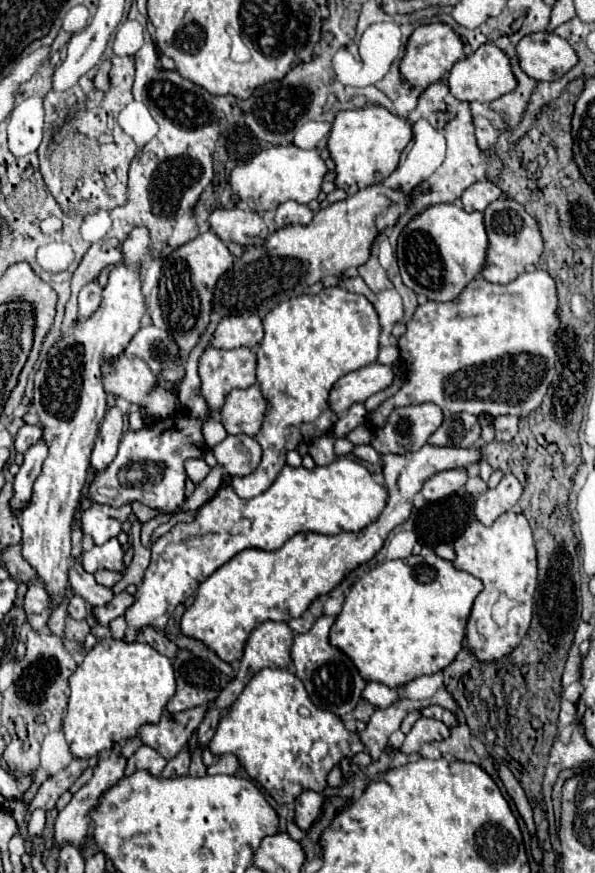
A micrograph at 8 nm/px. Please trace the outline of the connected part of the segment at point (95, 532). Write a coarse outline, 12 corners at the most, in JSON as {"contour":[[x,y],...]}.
{"contour":[[93,504],[83,512],[81,528],[103,544],[121,532],[131,506]]}

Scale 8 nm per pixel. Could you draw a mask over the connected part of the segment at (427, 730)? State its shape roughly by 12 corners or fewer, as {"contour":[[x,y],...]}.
{"contour":[[421,716],[407,734],[401,752],[413,754],[427,742],[443,740],[449,728]]}

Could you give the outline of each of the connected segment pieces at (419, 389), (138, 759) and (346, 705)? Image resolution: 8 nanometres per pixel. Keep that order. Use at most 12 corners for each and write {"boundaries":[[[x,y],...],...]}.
{"boundaries":[[[545,270],[419,304],[407,382],[369,412],[539,408],[555,376]],[[141,746],[129,760],[125,776],[147,770],[159,776],[167,760],[151,746]],[[321,616],[291,646],[295,676],[319,710],[345,716],[367,682],[329,644]]]}

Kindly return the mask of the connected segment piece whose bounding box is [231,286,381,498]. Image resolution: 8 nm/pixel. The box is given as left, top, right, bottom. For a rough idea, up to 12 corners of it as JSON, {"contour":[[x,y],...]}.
{"contour":[[341,286],[263,320],[263,458],[265,492],[285,454],[333,428],[333,384],[373,364],[373,304]]}

